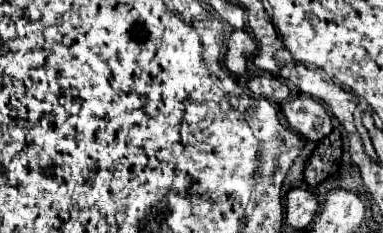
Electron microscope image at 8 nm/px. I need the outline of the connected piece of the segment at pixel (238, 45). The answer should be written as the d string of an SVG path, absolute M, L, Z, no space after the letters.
M234 30L228 40L228 52L226 52L226 66L232 74L242 76L246 74L246 66L250 56L256 52L256 42L246 30Z

